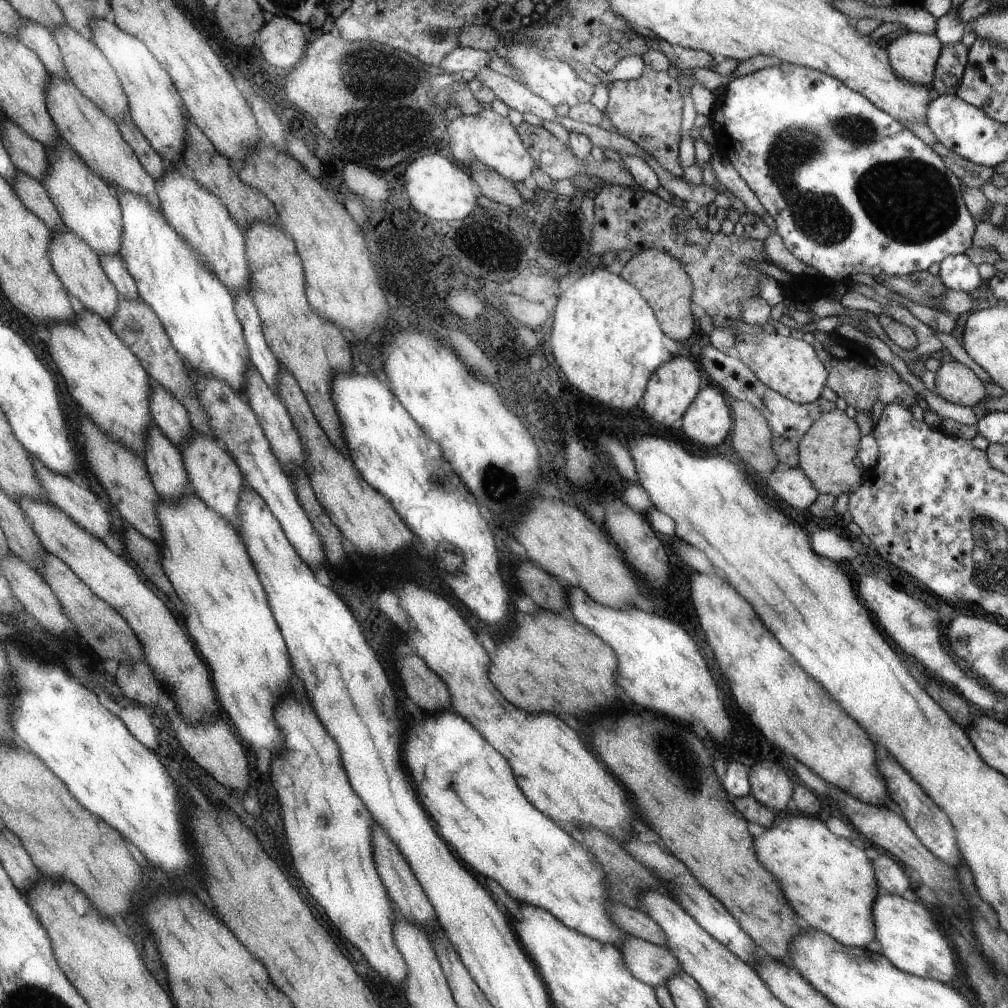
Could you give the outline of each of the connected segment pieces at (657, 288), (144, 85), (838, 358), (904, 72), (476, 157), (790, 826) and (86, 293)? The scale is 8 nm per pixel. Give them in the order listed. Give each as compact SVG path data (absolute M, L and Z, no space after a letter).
M648 249L633 255L623 266L618 266L620 276L630 281L652 305L661 324L661 329L674 340L690 338L694 332L692 316L693 284L683 264L672 255L660 249Z
M96 17L89 22L89 27L91 38L111 61L122 81L131 119L160 152L166 164L181 166L189 116L171 75L136 35L121 29L117 23Z
M836 332L812 334L816 339L813 347L816 348L816 354L820 362L824 362L824 368L828 373L826 386L836 392L837 396L844 398L847 404L857 411L870 413L877 418L881 408L887 404L901 404L910 409L912 404L917 403L916 398L920 395L914 392L887 363L878 359L866 348L841 338Z
M908 30L901 33L903 35L885 43L897 75L932 87L935 66L944 44L934 33Z
M484 109L477 115L463 114L450 122L445 141L452 150L452 156L459 160L463 167L471 168L474 163L482 163L492 167L500 173L500 176L506 177L513 183L526 180L534 172L534 168L538 168L508 117L492 109Z
M791 812L782 814L774 825L753 840L756 840L755 853L760 856L760 864L775 876L788 904L804 926L828 933L840 944L850 948L866 948L868 943L875 940L875 924L871 912L880 890L874 878L872 862L866 860L864 850L852 846L845 837L834 836L821 819L800 816L798 812L796 816L792 816Z
M68 227L51 231L51 239L47 246L51 264L75 303L98 313L109 322L109 318L115 315L116 309L119 307L120 294L115 283L107 276L97 252Z

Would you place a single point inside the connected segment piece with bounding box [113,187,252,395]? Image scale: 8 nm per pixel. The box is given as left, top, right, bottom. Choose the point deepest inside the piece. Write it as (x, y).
(197, 309)

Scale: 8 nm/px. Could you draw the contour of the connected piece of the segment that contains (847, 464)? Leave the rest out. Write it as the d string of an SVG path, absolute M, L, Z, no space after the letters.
M834 409L825 412L797 443L799 467L812 481L819 494L832 494L840 496L846 493L851 495L859 487L863 486L862 468L856 466L854 458L860 448L860 431L858 422L846 416L846 411Z

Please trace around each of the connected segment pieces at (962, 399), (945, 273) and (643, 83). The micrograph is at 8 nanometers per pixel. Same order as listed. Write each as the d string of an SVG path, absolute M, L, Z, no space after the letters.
M951 357L944 358L940 363L935 374L935 387L934 394L970 408L978 406L988 396L986 386L976 377L976 373Z
M966 253L948 255L939 263L940 278L949 289L969 293L980 286L983 278Z
M645 66L642 77L637 80L614 81L609 90L609 100L603 114L608 116L615 131L622 136L631 138L638 143L646 152L649 152L670 174L682 177L684 168L679 157L680 127L682 122L682 98L680 98L680 86L677 78L672 78L670 70L656 72Z

